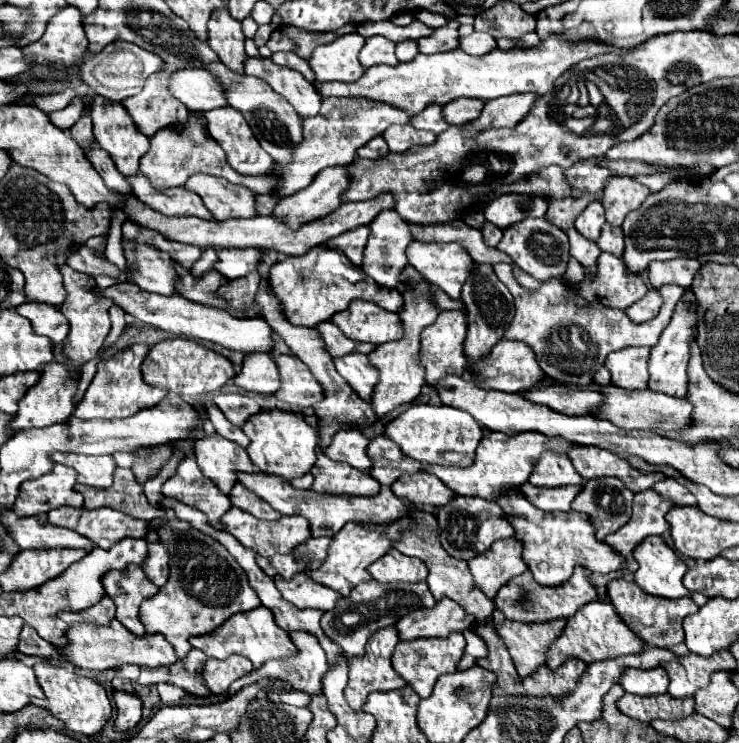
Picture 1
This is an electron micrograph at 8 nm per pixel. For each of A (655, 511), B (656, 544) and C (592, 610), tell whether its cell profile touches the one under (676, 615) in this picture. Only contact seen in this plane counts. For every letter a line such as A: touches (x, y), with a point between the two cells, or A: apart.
A: touches (611, 580)
B: touches (654, 595)
C: touches (624, 623)

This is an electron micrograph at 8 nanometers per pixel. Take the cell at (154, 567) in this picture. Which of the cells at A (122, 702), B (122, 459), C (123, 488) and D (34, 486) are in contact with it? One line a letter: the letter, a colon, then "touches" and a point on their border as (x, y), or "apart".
A: apart
B: apart
C: apart
D: apart

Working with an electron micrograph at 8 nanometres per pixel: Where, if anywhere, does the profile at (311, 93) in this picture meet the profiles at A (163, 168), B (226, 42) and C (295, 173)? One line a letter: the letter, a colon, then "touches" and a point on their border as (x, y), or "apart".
A: apart
B: touches (243, 65)
C: touches (317, 112)

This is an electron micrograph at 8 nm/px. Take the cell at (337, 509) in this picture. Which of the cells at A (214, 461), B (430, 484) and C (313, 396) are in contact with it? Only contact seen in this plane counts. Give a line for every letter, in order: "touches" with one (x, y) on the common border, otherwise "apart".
A: touches (244, 471)
B: touches (401, 497)
C: apart

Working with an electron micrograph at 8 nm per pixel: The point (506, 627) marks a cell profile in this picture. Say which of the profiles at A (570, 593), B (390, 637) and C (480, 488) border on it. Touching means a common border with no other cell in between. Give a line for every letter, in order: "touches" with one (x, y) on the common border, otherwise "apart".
A: touches (525, 622)
B: apart
C: apart

